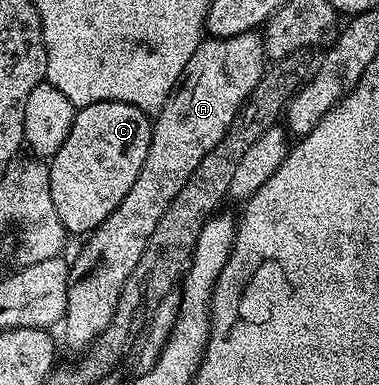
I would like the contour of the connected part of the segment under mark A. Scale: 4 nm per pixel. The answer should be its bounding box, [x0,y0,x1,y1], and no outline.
[62,32,266,354]

